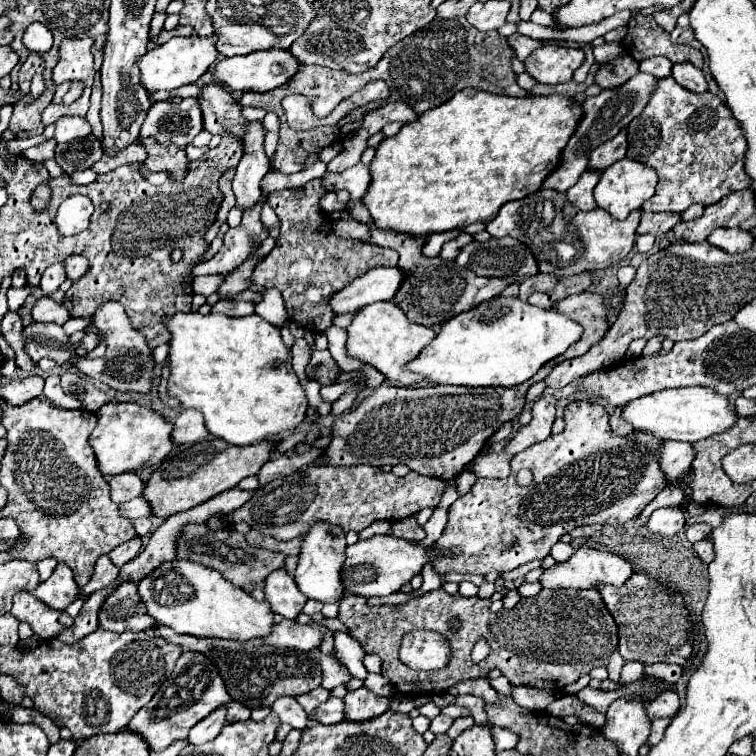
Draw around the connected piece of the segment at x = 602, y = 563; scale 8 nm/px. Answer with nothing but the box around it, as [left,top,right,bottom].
[539,546,633,590]

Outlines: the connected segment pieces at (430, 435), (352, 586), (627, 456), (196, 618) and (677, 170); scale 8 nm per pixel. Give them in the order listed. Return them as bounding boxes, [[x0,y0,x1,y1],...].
[[315,364,551,480],[341,536,439,598],[433,400,667,576],[137,562,273,642],[627,76,751,212]]

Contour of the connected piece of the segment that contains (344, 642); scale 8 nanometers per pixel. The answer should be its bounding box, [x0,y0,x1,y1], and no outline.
[333,632,369,678]

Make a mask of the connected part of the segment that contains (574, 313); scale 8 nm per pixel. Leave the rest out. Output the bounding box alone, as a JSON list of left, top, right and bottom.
[553,292,609,358]

